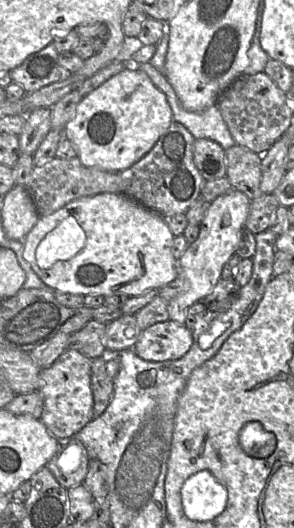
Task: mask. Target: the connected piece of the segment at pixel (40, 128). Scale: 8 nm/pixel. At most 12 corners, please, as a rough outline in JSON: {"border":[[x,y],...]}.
{"border":[[51,108],[27,116],[21,154],[32,155],[51,130]]}

